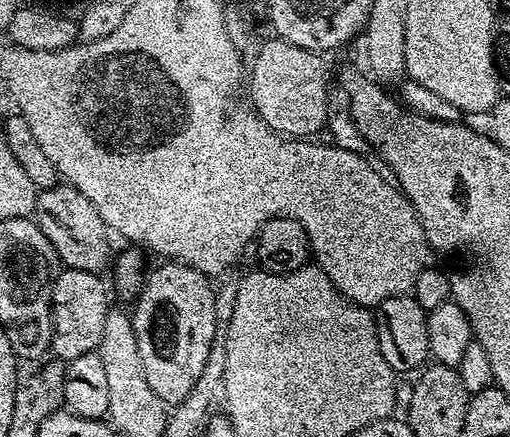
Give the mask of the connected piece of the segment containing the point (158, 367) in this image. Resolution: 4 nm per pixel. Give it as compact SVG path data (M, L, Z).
M159 263L151 274L146 274L145 280L142 282L141 288L137 294L137 302L135 309L131 313L131 322L133 323L133 331L137 335L137 351L141 355L141 363L145 367L145 379L149 379L149 387L153 387L153 391L157 391L159 401L166 403L168 406L174 407L180 401L184 401L189 395L189 391L193 391L193 387L197 383L197 379L201 375L201 371L205 371L205 363L209 359L209 347L217 341L215 335L215 293L211 290L208 274L197 271L191 265L182 263Z

